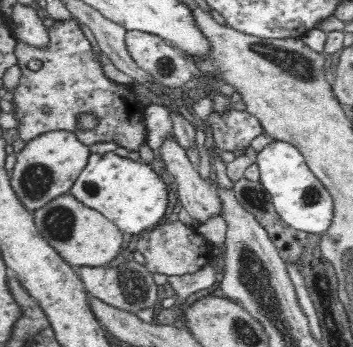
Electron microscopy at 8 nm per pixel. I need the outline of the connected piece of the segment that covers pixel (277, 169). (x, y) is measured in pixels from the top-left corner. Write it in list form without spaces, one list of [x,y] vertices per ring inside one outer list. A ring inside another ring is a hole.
[[[270,140],[260,152],[257,152],[260,178],[271,202],[281,219],[292,228],[320,234],[326,232],[333,220],[333,199],[329,190],[320,182],[305,163],[303,154],[293,143]]]

